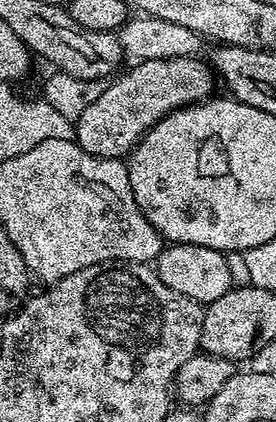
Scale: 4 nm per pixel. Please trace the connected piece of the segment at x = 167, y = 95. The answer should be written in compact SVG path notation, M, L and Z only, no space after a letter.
M186 55L129 66L128 72L125 70L113 78L105 86L101 96L91 102L83 110L82 115L75 119L74 141L86 153L94 157L123 160L131 155L142 136L159 119L169 115L171 111L177 111L180 107L203 103L213 94L213 68L205 60L204 64L201 59Z

